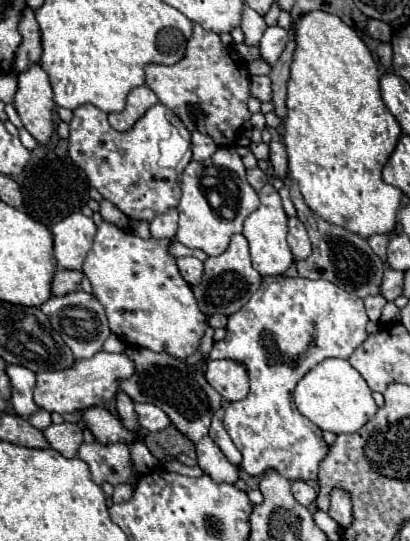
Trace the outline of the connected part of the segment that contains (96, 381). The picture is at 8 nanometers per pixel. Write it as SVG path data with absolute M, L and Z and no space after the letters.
M99 351L91 359L73 361L69 367L61 371L43 371L37 373L37 387L35 387L35 403L53 413L75 413L93 405L103 405L113 409L115 395L119 393L119 383L129 379L135 371L133 359L127 353L107 353Z

